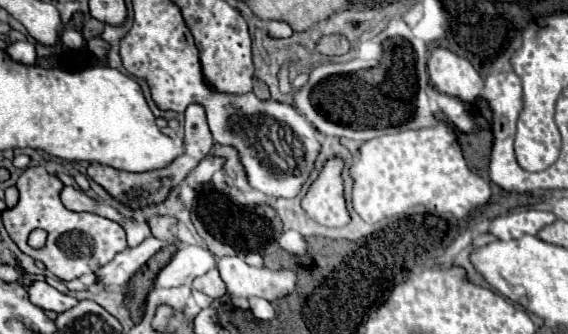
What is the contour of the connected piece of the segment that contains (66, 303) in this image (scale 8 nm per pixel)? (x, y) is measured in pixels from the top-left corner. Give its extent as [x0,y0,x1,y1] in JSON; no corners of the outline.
[28,281,78,313]

